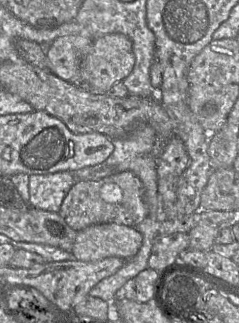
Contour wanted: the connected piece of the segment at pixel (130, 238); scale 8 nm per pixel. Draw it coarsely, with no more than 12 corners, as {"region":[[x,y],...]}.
{"region":[[117,223],[77,232],[75,259],[131,259],[142,246],[135,228]]}

